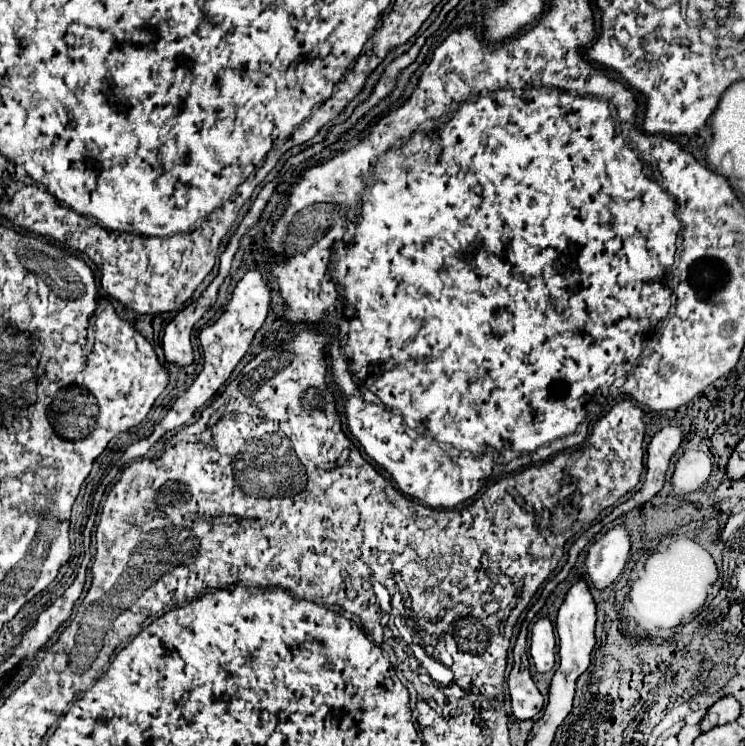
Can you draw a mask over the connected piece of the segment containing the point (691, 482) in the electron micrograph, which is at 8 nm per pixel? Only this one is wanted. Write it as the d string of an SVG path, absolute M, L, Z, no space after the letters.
M684 451L684 455L678 459L672 485L674 493L692 493L702 487L702 483L710 475L710 459L702 451Z

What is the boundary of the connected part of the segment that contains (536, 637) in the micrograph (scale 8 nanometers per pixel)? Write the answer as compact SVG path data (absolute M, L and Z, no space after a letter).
M542 617L536 621L532 629L532 641L530 641L530 653L536 665L538 673L546 673L554 667L556 661L556 637L554 637L554 627L548 617Z

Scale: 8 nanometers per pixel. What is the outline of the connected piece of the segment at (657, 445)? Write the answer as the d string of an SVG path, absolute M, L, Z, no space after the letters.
M666 427L662 431L658 431L650 445L648 445L648 459L646 459L646 477L644 477L644 485L640 487L638 493L634 493L628 501L620 503L606 519L606 523L612 523L614 519L626 515L628 511L644 505L646 501L650 501L662 487L664 487L664 479L666 479L666 471L670 465L670 459L674 457L674 453L678 451L682 443L682 431L678 427Z

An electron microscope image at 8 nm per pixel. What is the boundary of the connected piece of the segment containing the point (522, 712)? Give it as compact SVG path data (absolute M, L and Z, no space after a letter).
M520 633L514 647L514 667L508 677L508 689L512 697L512 715L518 721L534 719L542 711L542 695L536 689L530 671L528 671L528 655L526 655L526 633Z

